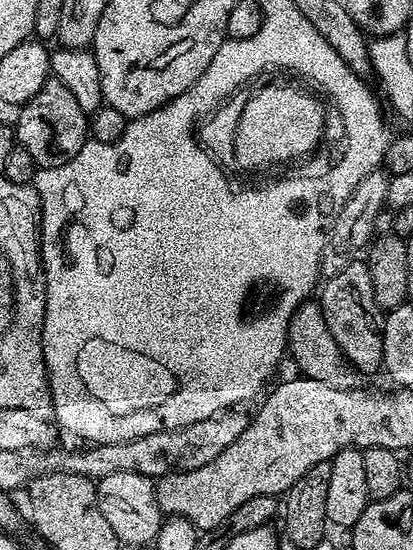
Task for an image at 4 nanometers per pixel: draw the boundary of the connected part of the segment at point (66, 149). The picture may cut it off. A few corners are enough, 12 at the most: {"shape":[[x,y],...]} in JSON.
{"shape":[[52,76],[16,114],[37,168],[67,164],[89,118]]}

